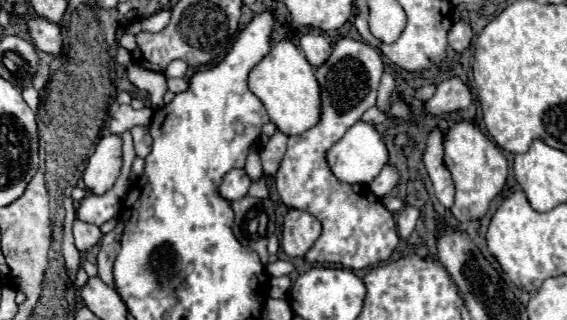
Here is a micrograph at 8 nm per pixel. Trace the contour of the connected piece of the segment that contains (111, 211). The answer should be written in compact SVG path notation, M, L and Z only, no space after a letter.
M126 131L122 135L122 143L124 143L124 165L122 165L120 179L104 195L88 195L80 201L80 207L76 211L80 221L100 227L102 223L106 223L106 221L110 221L112 217L118 215L118 211L122 207L122 199L126 195L126 189L128 189L130 167L132 167L132 161L136 157L134 147L132 147L132 133L130 131Z

